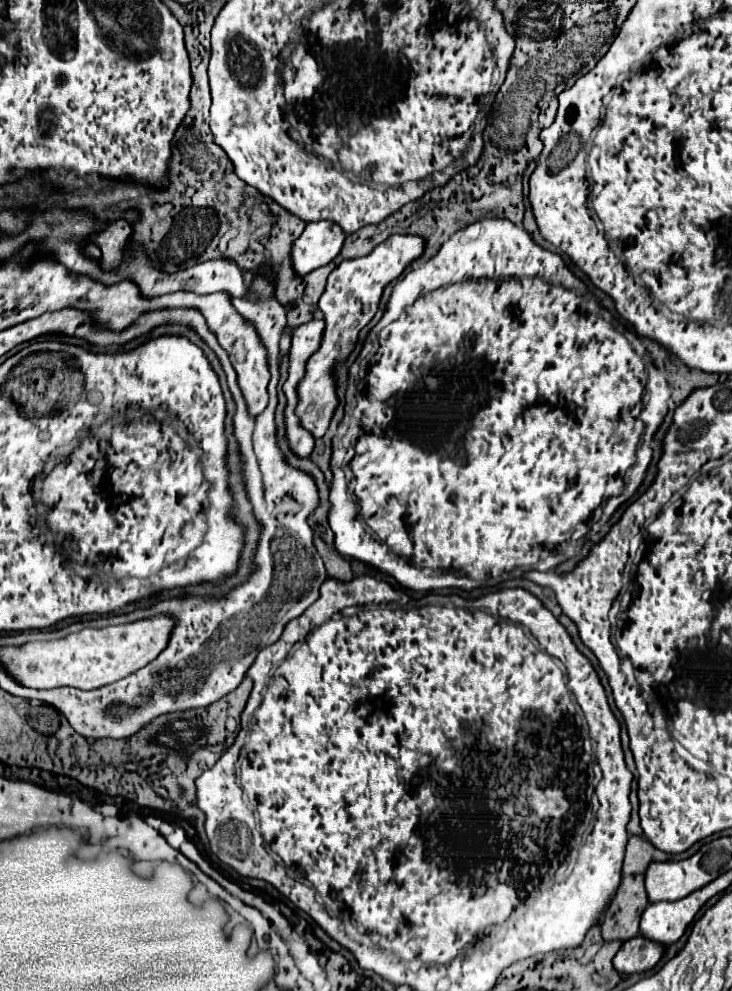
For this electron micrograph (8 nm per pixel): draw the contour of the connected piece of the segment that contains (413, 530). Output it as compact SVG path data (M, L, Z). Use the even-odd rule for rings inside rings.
M485 218L485 220L473 222L473 224L457 230L447 242L443 242L439 252L431 260L421 264L417 270L413 270L409 276L405 276L399 284L395 285L383 317L370 331L367 342L364 343L363 350L357 358L359 360L356 360L349 369L345 416L337 428L336 435L331 440L333 482L329 486L329 502L331 502L329 526L335 534L335 548L341 556L363 562L367 568L373 568L381 574L395 578L397 584L401 584L401 588L405 588L405 590L415 590L415 592L441 590L441 588L473 590L485 586L485 583L478 584L476 580L485 582L487 578L497 578L503 572L511 572L513 568L519 568L519 566L531 566L531 570L541 570L541 572L549 572L549 570L557 568L561 562L575 556L577 545L575 540L585 538L585 534L589 532L589 524L587 524L589 520L597 522L602 510L604 524L617 512L617 508L623 502L633 498L633 494L643 484L647 468L653 460L651 440L653 440L655 432L659 430L659 426L663 424L667 410L669 410L669 406L667 406L670 398L669 384L654 365L651 355L642 344L641 339L634 332L623 331L621 334L611 322L601 318L591 308L591 302L585 296L588 294L587 286L573 274L560 255L535 244L531 234L523 226L515 226L507 218ZM645 388L650 390L650 400L647 402L647 406L643 404ZM349 498L357 504L359 516L363 518L365 526L363 526L363 522L359 522L359 516L355 514L355 504Z

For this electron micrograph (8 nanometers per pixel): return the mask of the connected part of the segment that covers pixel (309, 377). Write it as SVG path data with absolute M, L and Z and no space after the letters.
M389 236L385 242L381 242L371 254L355 260L343 260L327 278L325 292L319 298L319 310L323 312L325 330L321 346L305 366L305 376L301 378L297 386L297 406L295 414L305 430L313 434L313 438L321 438L331 422L331 416L337 408L337 396L335 396L335 382L331 378L331 368L337 360L345 360L351 350L355 348L357 334L363 326L369 324L369 320L375 316L379 308L379 300L383 294L383 288L397 278L415 258L423 254L425 242L419 236Z

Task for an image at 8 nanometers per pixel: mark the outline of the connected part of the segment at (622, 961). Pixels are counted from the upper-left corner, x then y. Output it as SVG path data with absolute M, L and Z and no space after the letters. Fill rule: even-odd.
M635 936L627 940L621 950L615 954L613 964L621 974L635 974L651 970L663 956L665 946L653 942L645 936Z

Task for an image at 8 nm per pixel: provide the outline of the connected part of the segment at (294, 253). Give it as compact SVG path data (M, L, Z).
M309 222L303 234L291 244L291 266L295 274L305 276L329 264L339 254L343 240L343 230L333 222Z

